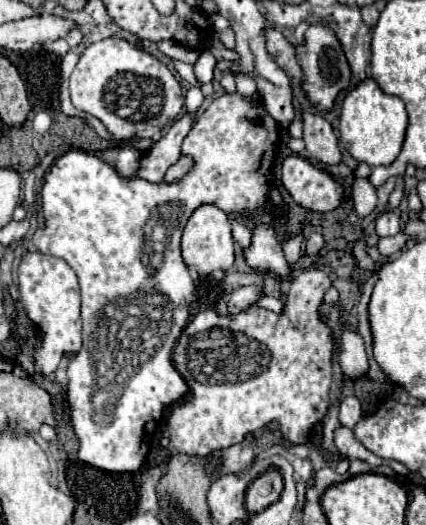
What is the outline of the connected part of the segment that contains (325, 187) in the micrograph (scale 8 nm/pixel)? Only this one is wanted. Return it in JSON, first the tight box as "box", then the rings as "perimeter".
{"box":[281,154,341,212],"perimeter":[[[293,154],[283,160],[281,182],[297,204],[313,212],[329,212],[341,204],[341,184],[301,156]]]}

